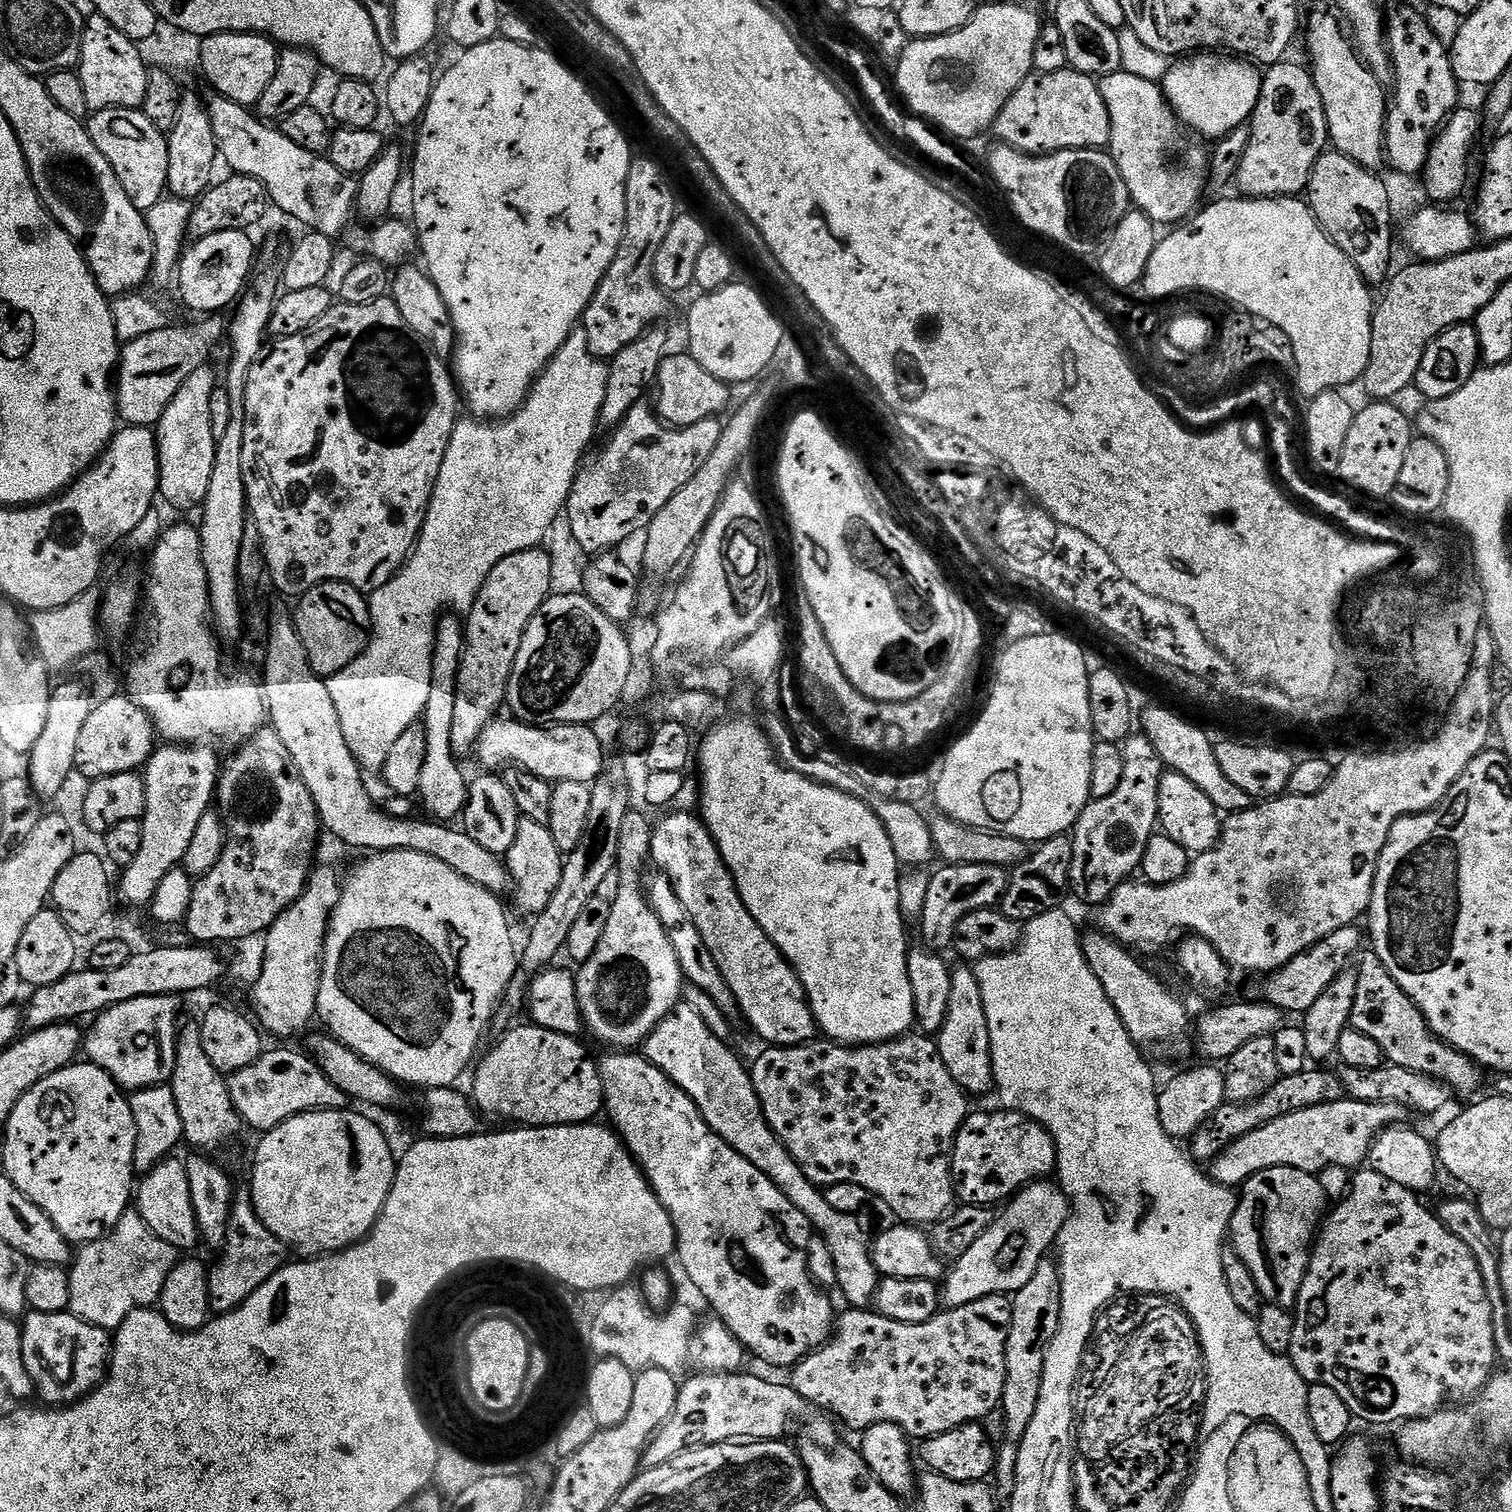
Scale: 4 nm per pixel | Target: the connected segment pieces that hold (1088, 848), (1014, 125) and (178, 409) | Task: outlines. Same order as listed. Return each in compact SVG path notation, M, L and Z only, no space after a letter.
M1133 734L1124 741L1122 747L1126 767L1118 790L1114 790L1114 794L1109 794L1107 798L1089 800L1070 833L1074 846L1071 891L1082 903L1093 904L1093 906L1106 903L1114 894L1114 890L1118 890L1118 886L1129 883L1135 877L1132 875L1137 875L1142 854L1146 854L1146 846L1157 831L1160 818L1158 786L1162 782L1166 769L1158 750L1154 750L1154 742L1150 742L1150 738L1146 735Z
M1071 67L1058 70L1054 74L1033 71L1032 75L1020 83L1018 90L1014 90L1006 106L1002 106L991 131L996 132L995 139L999 143L1009 144L1019 152L1030 152L1033 156L1075 148L1104 150L1108 148L1110 142L1110 114L1106 110L1106 102L1102 102L1099 83L1093 77L1075 71Z
M211 363L203 364L182 382L178 394L170 398L170 406L166 406L162 418L154 426L160 467L158 496L176 512L196 510L203 505L214 471L216 439L210 423L210 397L218 387L218 380L212 367Z

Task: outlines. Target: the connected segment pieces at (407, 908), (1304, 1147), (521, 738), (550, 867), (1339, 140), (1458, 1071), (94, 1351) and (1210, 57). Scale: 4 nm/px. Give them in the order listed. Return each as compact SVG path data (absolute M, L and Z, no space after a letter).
M382 852L372 854L367 857L369 860L364 860L352 872L352 877L349 880L343 881L340 890L340 901L338 906L332 912L332 918L328 922L328 937L324 939L324 969L320 975L320 989L318 990L318 1002L316 1010L318 1020L325 1024L327 1031L340 1040L350 1050L354 1050L362 1058L366 1058L366 1062L370 1062L374 1066L378 1066L388 1076L392 1076L401 1085L409 1086L408 1084L417 1084L420 1090L430 1088L450 1088L457 1083L456 1079L463 1074L473 1063L472 1055L476 1052L476 1047L480 1044L480 1039L484 1036L484 1031L488 1028L488 1023L492 1020L492 1015L495 1014L496 1008L501 1007L504 999L504 992L508 988L508 983L514 978L514 974L518 971L518 944L512 941L512 932L508 929L508 916L504 913L504 908L500 905L501 897L494 892L488 892L482 886L478 886L474 882L470 882L466 878L462 878L462 874L458 874L454 870L450 870L450 866L446 866L446 862L438 862L438 858L426 858L426 854L418 854L417 852Z
M1351 1098L1310 1106L1306 1110L1274 1118L1274 1122L1258 1126L1258 1130L1250 1130L1250 1134L1226 1146L1222 1154L1210 1161L1210 1175L1218 1183L1236 1190L1256 1172L1267 1168L1297 1168L1303 1172L1318 1174L1333 1164L1352 1170L1367 1161L1373 1140L1384 1129L1401 1123L1405 1119L1404 1115L1406 1109L1402 1104L1367 1104Z
M497 718L482 730L476 743L475 759L480 759L481 769L504 770L509 766L525 768L540 780L555 782L586 782L595 784L605 771L604 748L600 740L583 724L557 724L533 726L515 718Z
M523 818L518 822L518 834L514 834L514 846L510 846L506 857L506 867L510 881L510 897L516 908L527 918L535 918L546 906L550 906L550 898L554 890L558 890L558 882L562 878L564 856L554 842L554 834L546 824Z
M1316 8L1306 16L1308 56L1312 59L1310 71L1326 110L1328 138L1335 151L1346 154L1346 158L1358 162L1358 166L1380 170L1386 164L1384 127L1390 100L1387 95L1384 97L1381 77L1374 75L1364 63L1341 17L1329 8Z
M1367 955L1359 957L1360 968L1355 969L1358 994L1354 994L1351 1027L1374 1038L1374 1042L1382 1046L1385 1061L1391 1067L1405 1068L1411 1072L1426 1074L1435 1080L1443 1080L1456 1094L1478 1091L1484 1084L1485 1069L1473 1057L1453 1048L1449 1041L1437 1040L1430 1030L1428 1018L1412 1001L1404 985L1396 981L1386 966L1382 966L1379 955Z
M29 1311L22 1320L22 1358L26 1358L26 1370L36 1384L36 1392L48 1406L67 1406L83 1400L104 1379L112 1354L113 1337L106 1329L96 1328L90 1322L76 1317L73 1312Z
M1201 50L1177 59L1164 76L1162 87L1181 124L1197 137L1215 142L1251 121L1263 81L1261 69L1253 61L1216 50Z

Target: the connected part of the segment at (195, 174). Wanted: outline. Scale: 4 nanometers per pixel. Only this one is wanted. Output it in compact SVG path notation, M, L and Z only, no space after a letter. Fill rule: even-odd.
M185 91L180 98L180 113L178 122L172 127L172 131L167 133L168 137L168 196L176 196L179 200L191 200L193 202L200 199L208 191L213 183L212 171L218 165L218 153L216 150L216 139L214 138L214 126L210 126L210 114L208 113L205 101L200 100L196 92Z

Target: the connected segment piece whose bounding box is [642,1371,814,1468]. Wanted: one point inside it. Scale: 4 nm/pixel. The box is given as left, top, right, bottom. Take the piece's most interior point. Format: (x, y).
(713, 1407)

